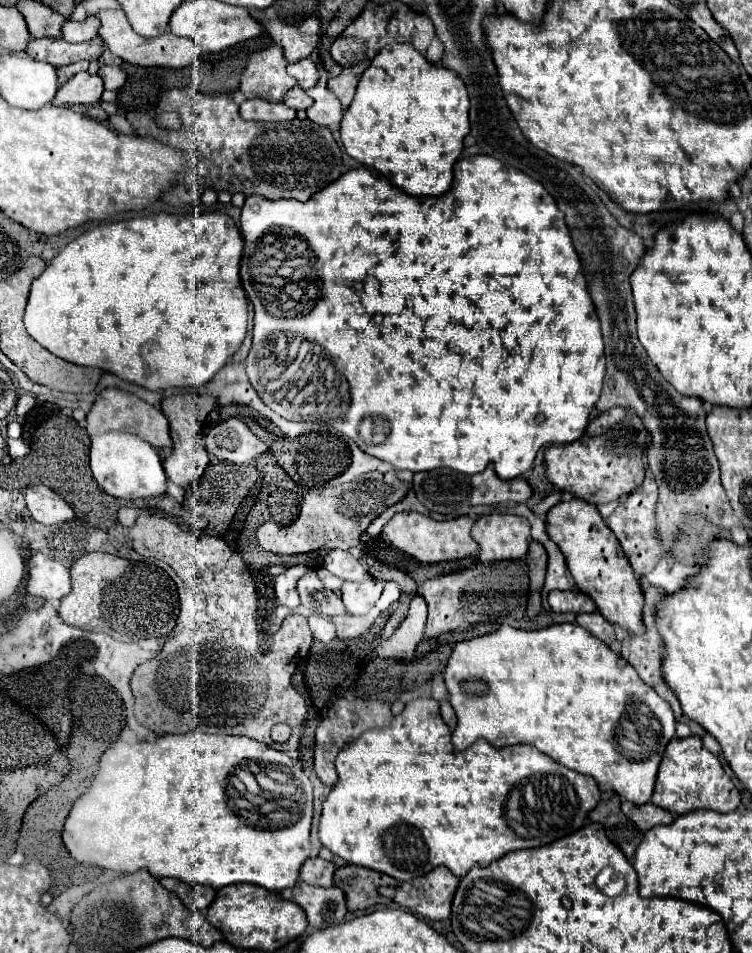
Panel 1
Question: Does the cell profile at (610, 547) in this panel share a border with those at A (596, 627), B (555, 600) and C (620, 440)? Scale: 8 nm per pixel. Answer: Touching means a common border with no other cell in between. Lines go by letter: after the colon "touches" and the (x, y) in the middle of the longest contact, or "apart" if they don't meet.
A: touches (605, 618)
B: touches (587, 596)
C: touches (586, 501)

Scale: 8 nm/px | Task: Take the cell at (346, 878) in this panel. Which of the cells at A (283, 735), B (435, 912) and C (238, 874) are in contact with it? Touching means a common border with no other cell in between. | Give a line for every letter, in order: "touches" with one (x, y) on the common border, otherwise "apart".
A: apart
B: touches (387, 886)
C: apart

